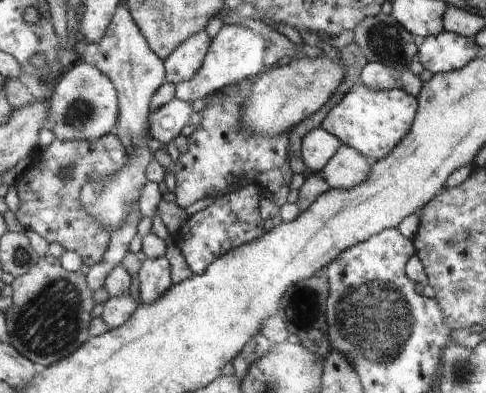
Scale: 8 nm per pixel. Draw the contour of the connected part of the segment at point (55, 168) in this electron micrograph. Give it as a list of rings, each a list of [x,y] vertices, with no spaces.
[[[114,133],[97,140],[63,142],[56,138],[45,150],[39,150],[25,174],[16,179],[19,208],[16,218],[28,229],[38,232],[49,243],[62,245],[82,257],[86,265],[100,264],[112,242],[111,233],[82,205],[81,189],[99,178],[118,173],[128,163],[125,145]]]

